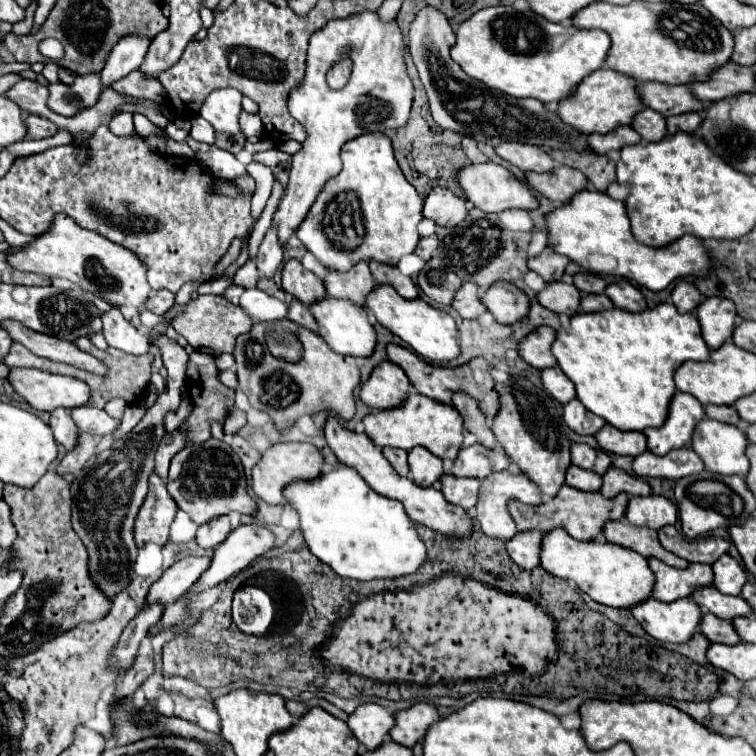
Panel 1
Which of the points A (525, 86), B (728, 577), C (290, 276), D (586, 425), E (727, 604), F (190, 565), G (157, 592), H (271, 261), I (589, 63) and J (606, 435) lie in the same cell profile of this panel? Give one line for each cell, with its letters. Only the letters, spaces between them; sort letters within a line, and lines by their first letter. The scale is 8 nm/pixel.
A I
B
C
D
E
F G
H
J

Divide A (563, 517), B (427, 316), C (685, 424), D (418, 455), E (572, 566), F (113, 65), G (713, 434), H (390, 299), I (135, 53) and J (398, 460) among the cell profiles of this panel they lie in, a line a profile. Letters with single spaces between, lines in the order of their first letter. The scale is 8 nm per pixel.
A
B H
C
D
E
F I
G
J

